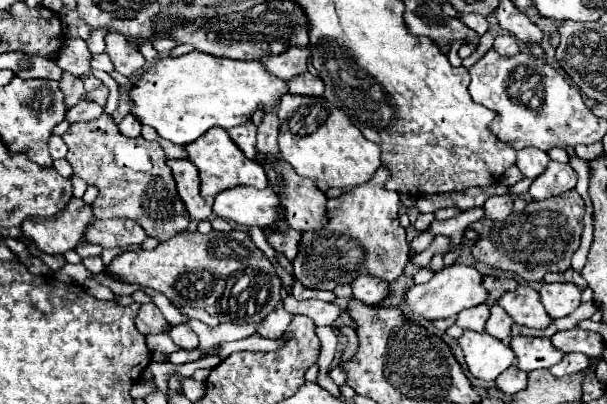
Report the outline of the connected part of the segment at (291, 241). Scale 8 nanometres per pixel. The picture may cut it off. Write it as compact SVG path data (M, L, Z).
M272 229L272 233L270 233L266 239L268 239L268 243L270 243L276 251L284 253L284 255L292 261L292 259L298 255L298 245L300 245L302 233L290 229L286 235L278 235L278 231Z

